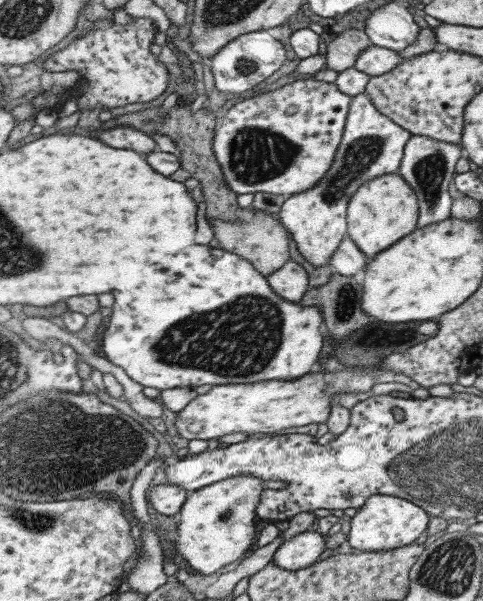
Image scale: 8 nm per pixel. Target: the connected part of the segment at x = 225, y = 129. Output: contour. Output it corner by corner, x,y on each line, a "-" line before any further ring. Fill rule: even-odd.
313,77
305,80
296,80
292,83
285,84
280,88
276,88
269,92
261,91
257,96
251,96
241,102
235,104
229,104
228,110
224,115
217,120
217,124
214,130
214,138
212,139
212,153
214,159
217,160
219,165
219,171
223,175
223,181
227,185
229,191
239,194
254,194
257,192
268,193
273,195
282,195
285,198
289,198
291,195
296,195
299,192
307,191
309,188
315,187
317,182
325,176
325,172
331,168
331,163
333,162
333,156
339,142
342,138
342,131
344,128
344,121
346,118
346,113
350,104
350,99
348,95
341,93
335,84
326,83
321,81
313,80

